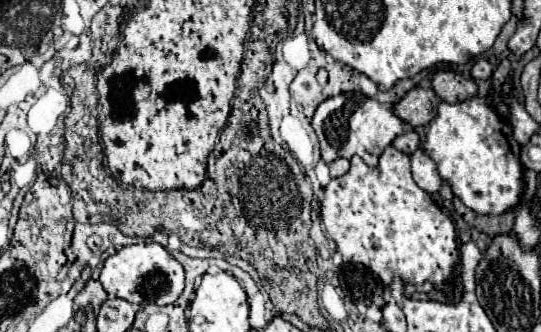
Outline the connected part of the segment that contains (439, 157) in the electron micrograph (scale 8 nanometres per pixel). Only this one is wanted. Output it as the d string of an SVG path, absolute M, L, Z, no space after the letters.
M471 98L461 104L439 104L439 114L437 118L429 124L427 130L427 140L423 144L423 152L435 162L437 172L445 184L451 186L453 194L475 214L481 216L499 216L505 214L507 210L515 208L525 192L525 182L523 182L523 166L519 160L521 146L513 136L513 128L509 122L505 122L497 110L487 102L487 98Z

